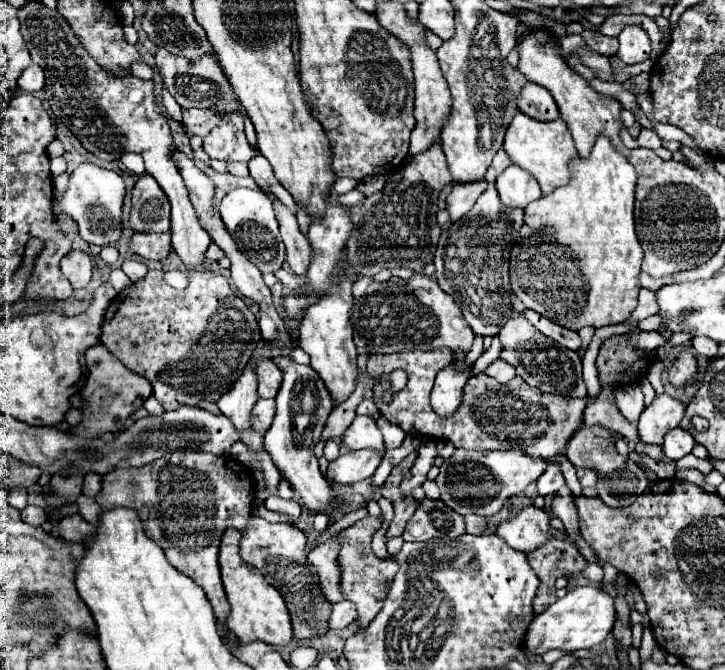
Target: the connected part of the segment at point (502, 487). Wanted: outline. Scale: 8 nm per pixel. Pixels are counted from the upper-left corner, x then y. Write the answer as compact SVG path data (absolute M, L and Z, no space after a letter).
M519 447L507 451L455 449L455 453L439 467L439 477L435 483L441 489L441 501L459 515L495 515L507 499L523 493L529 483L537 481L545 473L545 469L545 459L533 459Z

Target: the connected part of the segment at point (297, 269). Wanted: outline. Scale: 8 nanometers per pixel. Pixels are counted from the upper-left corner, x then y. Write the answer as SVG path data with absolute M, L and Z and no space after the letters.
M275 203L277 219L281 223L281 237L287 247L287 263L295 275L305 275L305 267L309 267L309 241L299 231L295 215L281 203Z

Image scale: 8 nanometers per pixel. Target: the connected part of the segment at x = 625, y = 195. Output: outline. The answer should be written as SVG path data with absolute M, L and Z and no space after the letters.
M597 137L591 155L587 159L579 157L571 163L571 173L573 177L569 185L559 187L551 195L525 207L525 223L515 247L511 249L511 289L527 309L537 311L565 329L577 331L587 325L593 329L617 325L631 317L641 289L639 273L643 249L639 245L633 219L637 173L633 165L613 149L607 137Z

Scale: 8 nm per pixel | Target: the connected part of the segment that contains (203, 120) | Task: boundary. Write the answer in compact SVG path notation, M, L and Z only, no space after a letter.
M183 109L183 123L189 137L203 137L203 149L211 159L249 161L257 155L257 151L247 143L241 113L219 117L209 109Z

